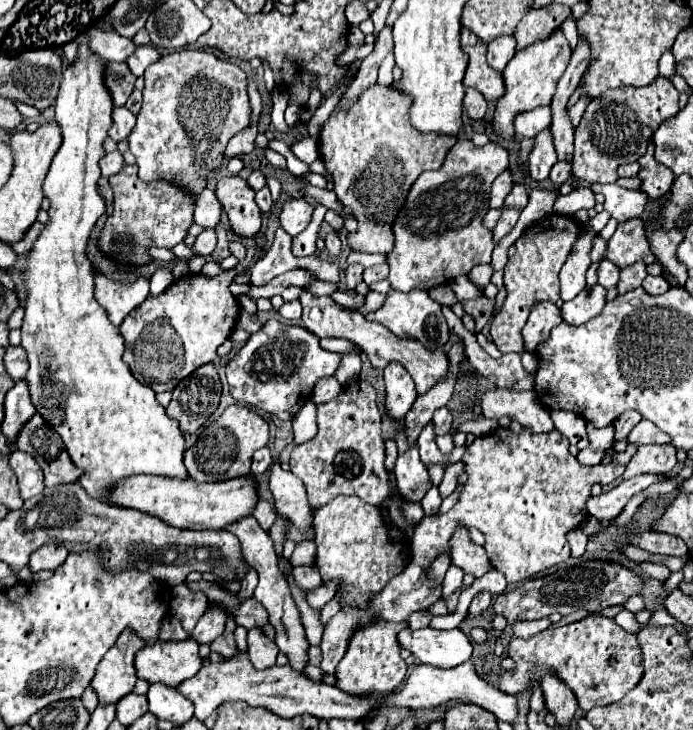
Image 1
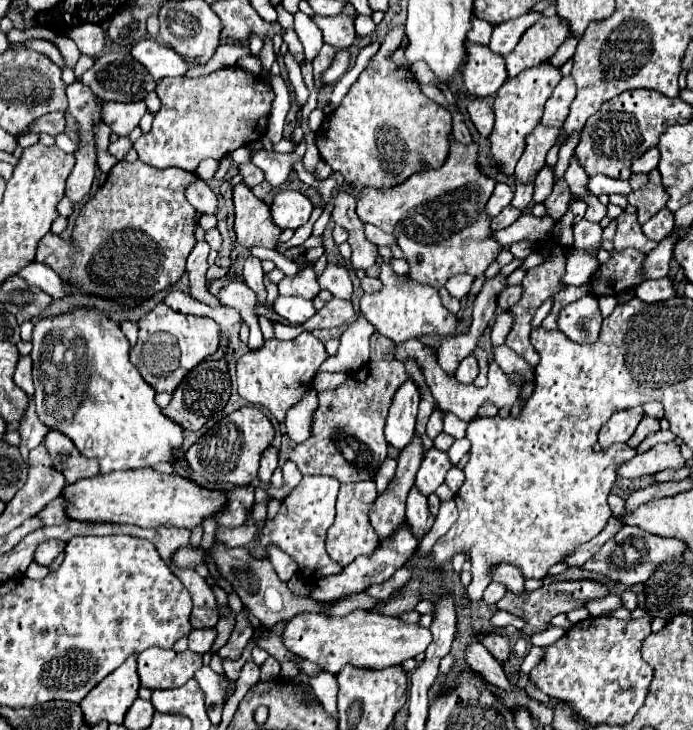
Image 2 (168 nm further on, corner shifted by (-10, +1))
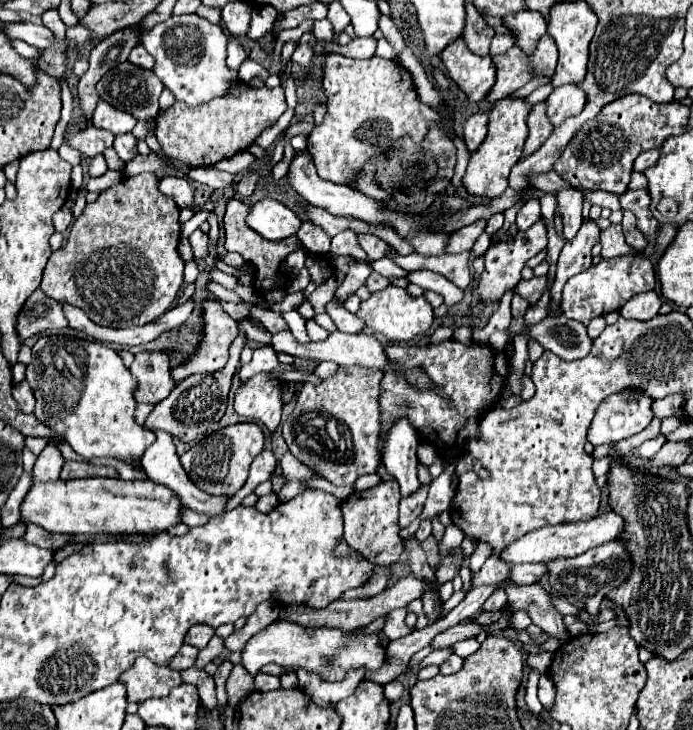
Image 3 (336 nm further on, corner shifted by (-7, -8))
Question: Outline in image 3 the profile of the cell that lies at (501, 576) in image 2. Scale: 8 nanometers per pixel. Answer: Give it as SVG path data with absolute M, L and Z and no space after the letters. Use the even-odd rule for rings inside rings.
M506 583L504 591L508 595L508 605L514 611L528 613L532 623L538 625L542 631L558 637L562 643L566 641L566 629L562 623L562 615L552 607L550 597L538 583L534 585Z

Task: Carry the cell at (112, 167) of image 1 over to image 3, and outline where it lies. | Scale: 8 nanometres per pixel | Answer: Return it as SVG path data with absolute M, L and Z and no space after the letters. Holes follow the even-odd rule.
M126 133L126 135L118 135L114 139L114 149L118 153L118 157L122 161L130 161L138 151L136 151L136 137L132 133Z

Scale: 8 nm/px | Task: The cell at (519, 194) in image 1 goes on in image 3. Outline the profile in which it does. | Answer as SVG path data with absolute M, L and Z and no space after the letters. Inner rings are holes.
M544 103L534 105L534 109L532 109L530 117L528 117L528 129L530 129L530 135L528 135L522 159L536 153L540 149L540 145L544 145L544 141L552 133L552 125L550 125L550 121L548 121L548 117L544 113Z

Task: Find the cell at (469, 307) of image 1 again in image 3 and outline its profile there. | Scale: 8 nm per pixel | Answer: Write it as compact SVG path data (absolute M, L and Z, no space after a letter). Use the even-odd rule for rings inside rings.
M532 277L530 281L522 281L514 293L534 305L544 289L546 289L546 277Z

